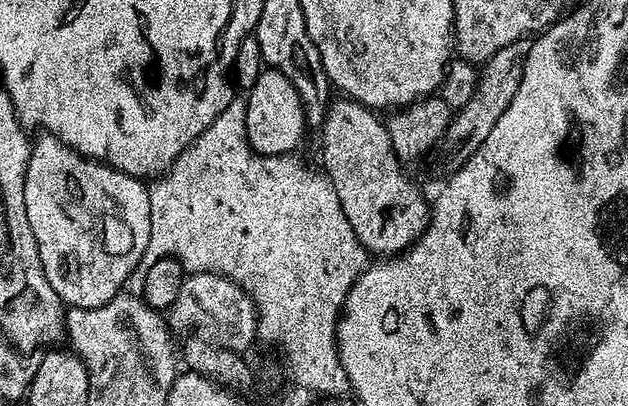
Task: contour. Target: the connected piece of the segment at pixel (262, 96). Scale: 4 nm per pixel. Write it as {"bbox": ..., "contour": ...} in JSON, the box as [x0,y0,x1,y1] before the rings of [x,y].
{"bbox":[244,68,308,156],"contour":[[[274,68],[263,70],[248,90],[244,131],[250,149],[259,156],[288,156],[299,151],[298,143],[308,131],[300,94],[296,94],[296,86]]]}

